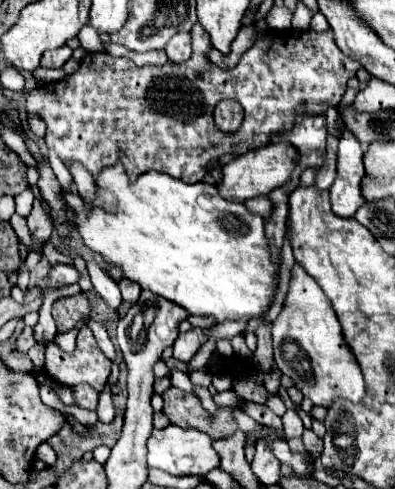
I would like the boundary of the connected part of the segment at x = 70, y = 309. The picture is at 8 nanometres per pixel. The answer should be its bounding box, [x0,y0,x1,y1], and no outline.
[52,294,90,334]

